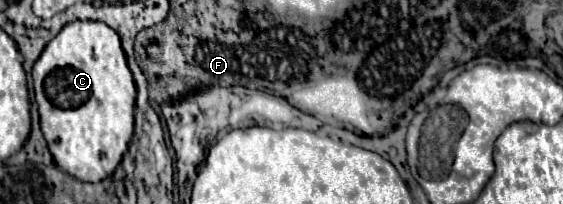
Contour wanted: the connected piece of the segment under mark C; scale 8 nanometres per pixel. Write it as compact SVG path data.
M70 22L32 68L40 126L54 162L84 182L102 182L120 164L134 136L136 84L118 34L104 22Z

